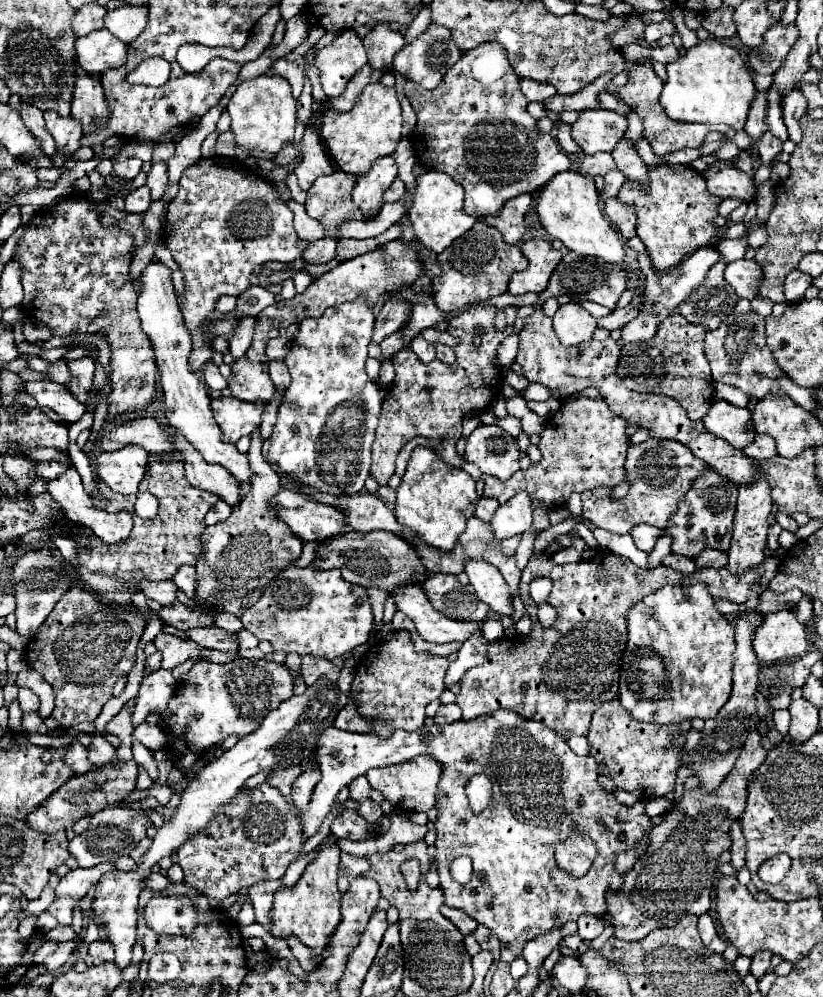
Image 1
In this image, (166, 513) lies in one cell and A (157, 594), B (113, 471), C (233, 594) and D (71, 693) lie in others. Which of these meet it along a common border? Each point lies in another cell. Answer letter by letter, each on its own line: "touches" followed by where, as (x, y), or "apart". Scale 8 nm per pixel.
A: touches (150, 579)
B: touches (113, 490)
C: touches (200, 545)
D: touches (100, 598)

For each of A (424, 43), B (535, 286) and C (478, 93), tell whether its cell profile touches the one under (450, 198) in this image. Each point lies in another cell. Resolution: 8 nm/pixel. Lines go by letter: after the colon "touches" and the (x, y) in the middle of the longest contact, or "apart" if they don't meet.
A: apart
B: apart
C: touches (461, 187)

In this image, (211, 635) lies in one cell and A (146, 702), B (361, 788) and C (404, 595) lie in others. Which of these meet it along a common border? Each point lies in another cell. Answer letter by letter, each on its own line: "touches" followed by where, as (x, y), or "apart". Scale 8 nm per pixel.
A: apart
B: apart
C: apart

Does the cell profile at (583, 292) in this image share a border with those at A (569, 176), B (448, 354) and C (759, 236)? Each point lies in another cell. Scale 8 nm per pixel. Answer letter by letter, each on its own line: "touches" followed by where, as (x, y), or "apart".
A: touches (597, 257)
B: apart
C: apart

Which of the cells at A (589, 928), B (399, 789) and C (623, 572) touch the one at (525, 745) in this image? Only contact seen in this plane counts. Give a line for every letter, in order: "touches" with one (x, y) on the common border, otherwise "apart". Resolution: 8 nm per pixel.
A: touches (591, 915)
B: touches (410, 759)
C: touches (522, 718)

